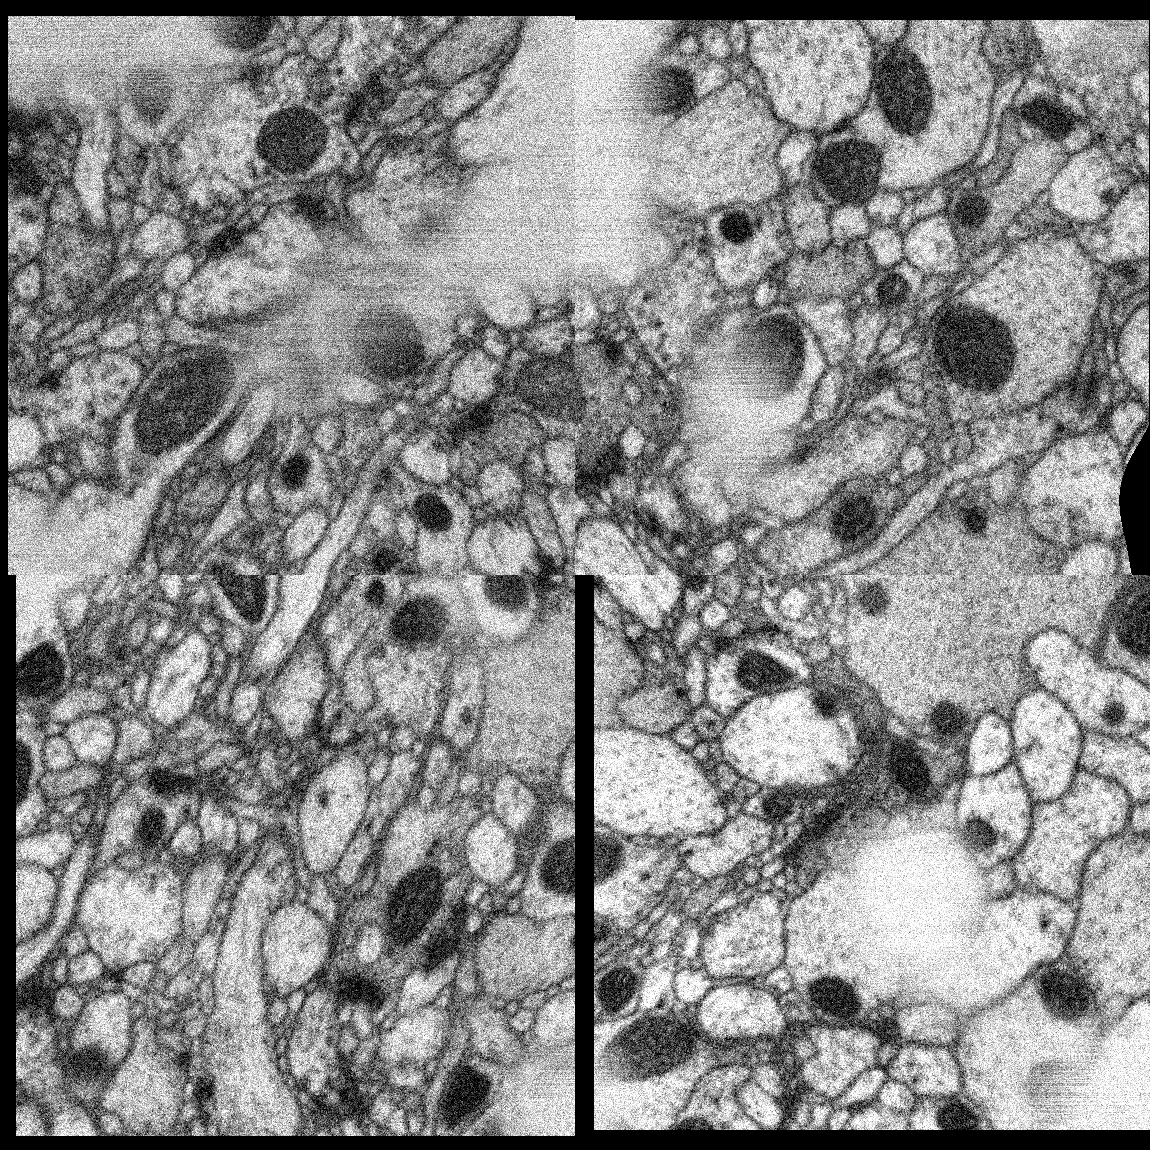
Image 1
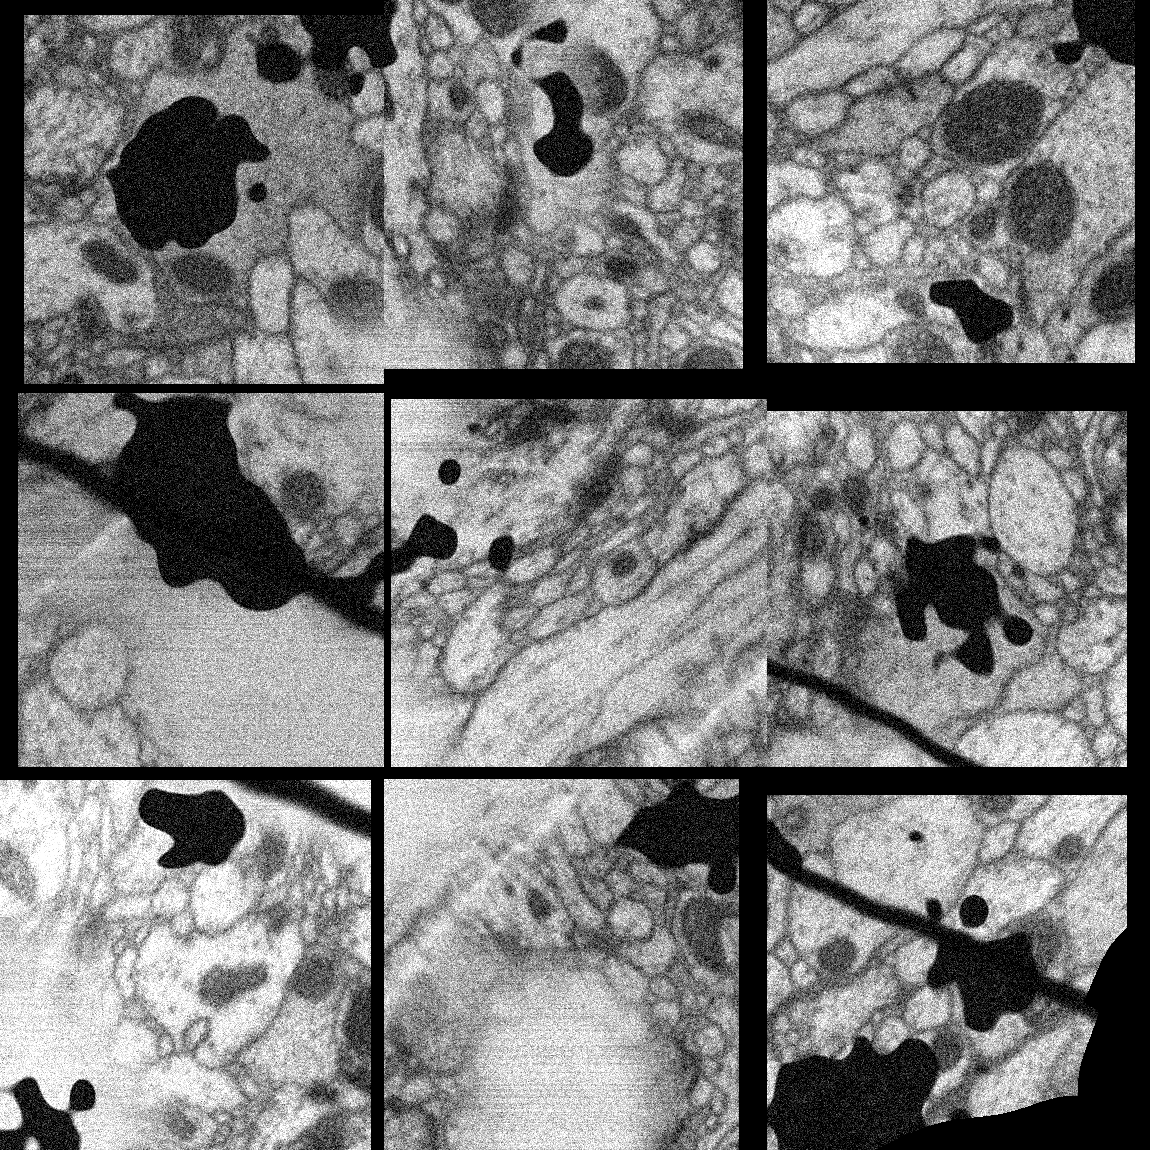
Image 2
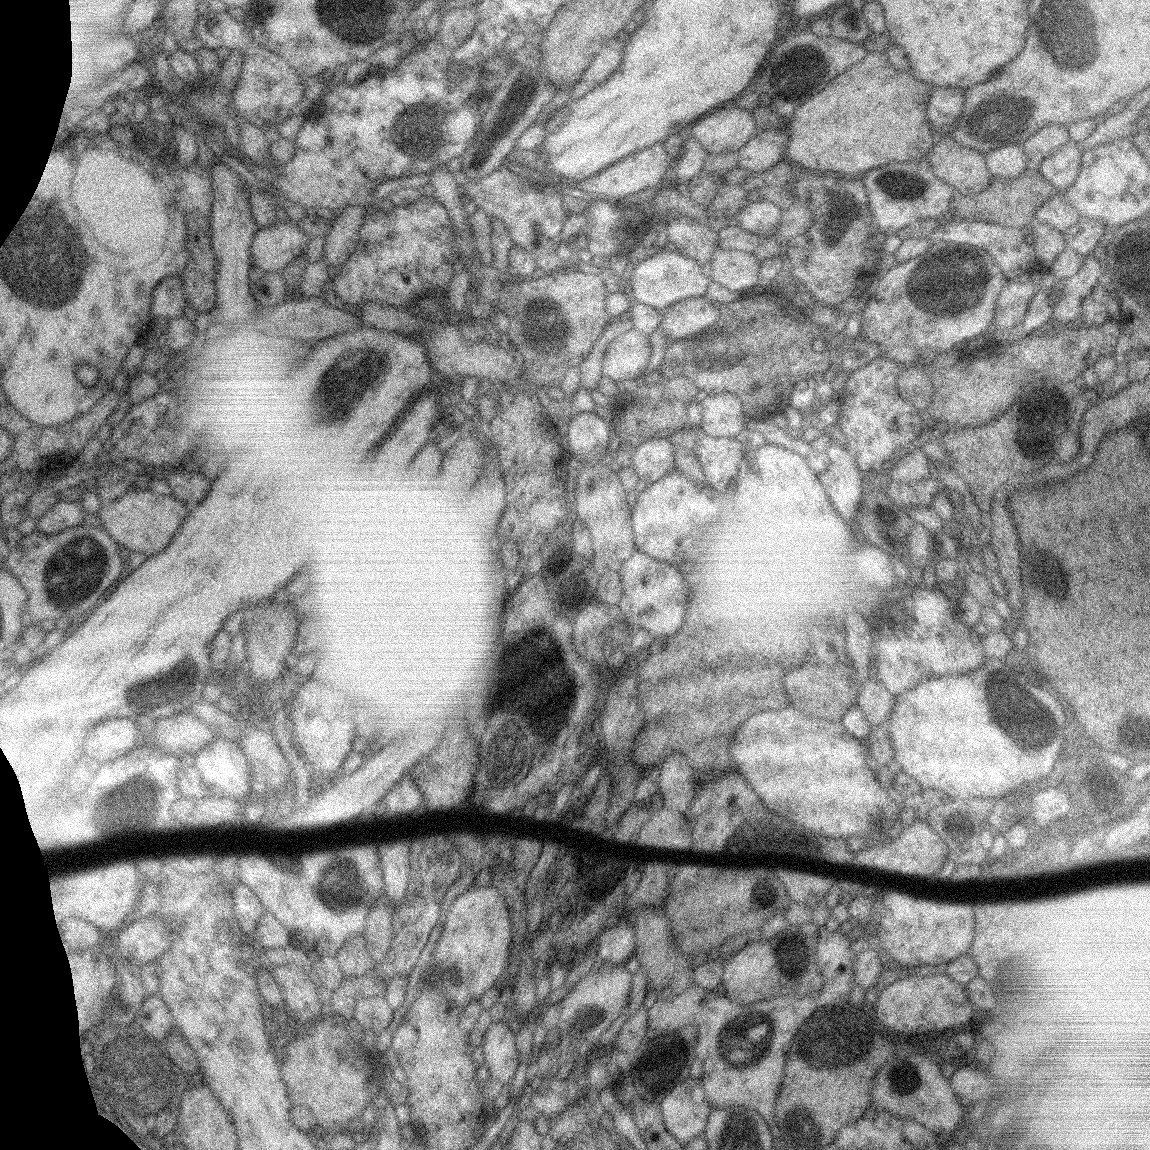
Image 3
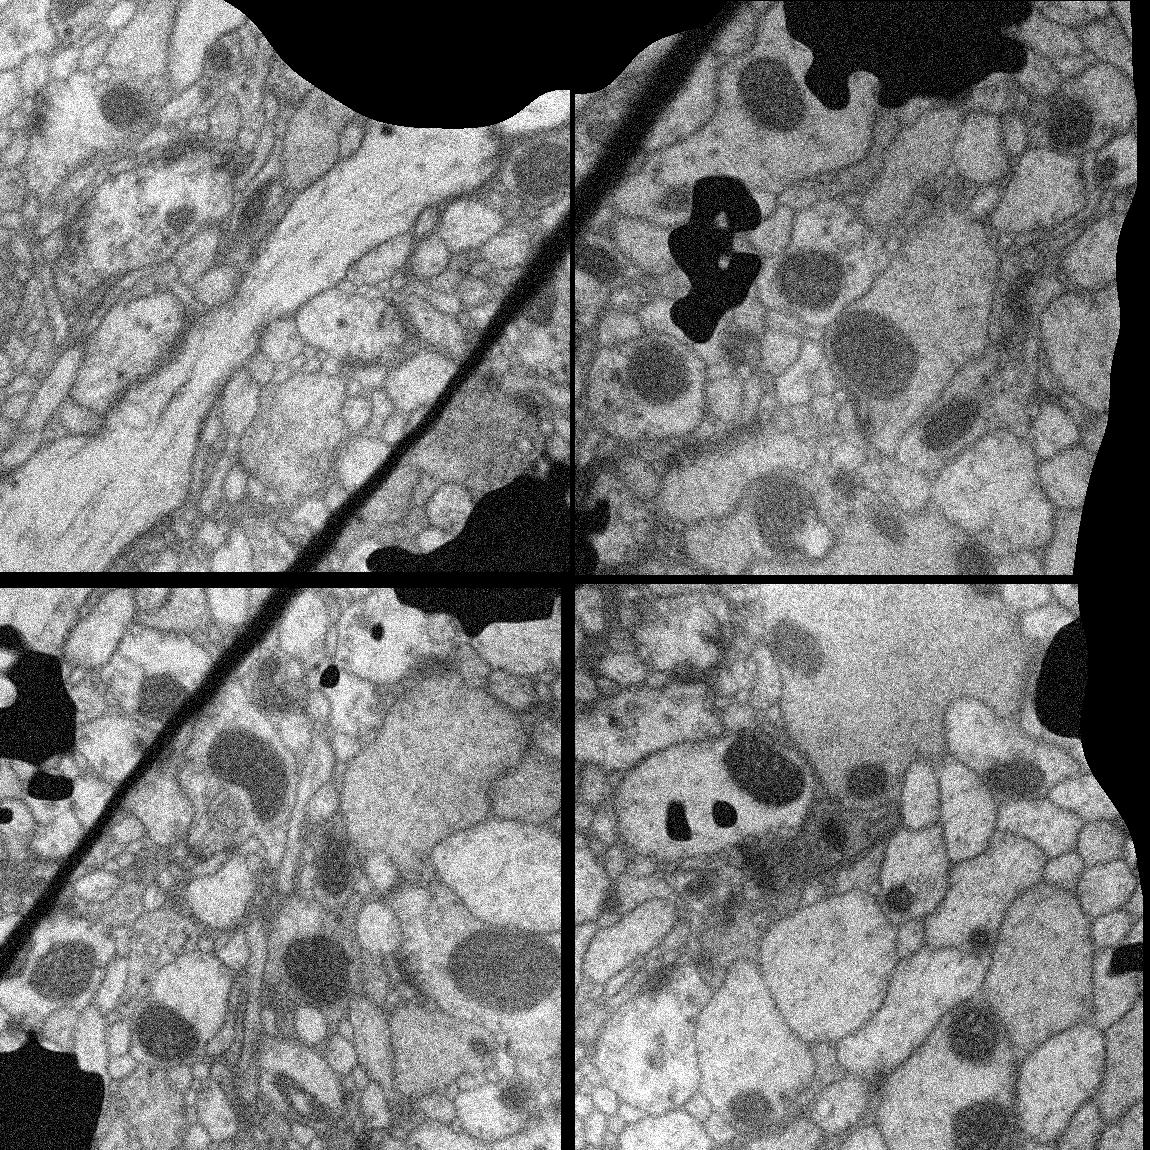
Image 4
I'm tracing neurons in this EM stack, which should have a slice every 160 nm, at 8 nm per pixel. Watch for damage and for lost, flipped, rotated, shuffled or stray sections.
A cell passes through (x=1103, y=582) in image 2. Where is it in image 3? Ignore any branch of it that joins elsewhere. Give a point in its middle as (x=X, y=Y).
(x=871, y=566)

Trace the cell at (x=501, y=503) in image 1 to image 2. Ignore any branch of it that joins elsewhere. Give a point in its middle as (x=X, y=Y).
(x=907, y=443)

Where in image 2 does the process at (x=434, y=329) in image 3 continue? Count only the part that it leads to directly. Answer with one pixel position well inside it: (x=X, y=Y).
(x=619, y=575)

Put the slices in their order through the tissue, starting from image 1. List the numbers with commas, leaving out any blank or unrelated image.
1, 3, 4, 2

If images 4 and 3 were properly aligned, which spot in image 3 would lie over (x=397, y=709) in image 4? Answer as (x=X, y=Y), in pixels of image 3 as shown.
(x=683, y=592)

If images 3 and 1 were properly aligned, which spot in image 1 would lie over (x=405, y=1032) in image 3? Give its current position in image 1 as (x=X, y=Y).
(x=203, y=1027)

